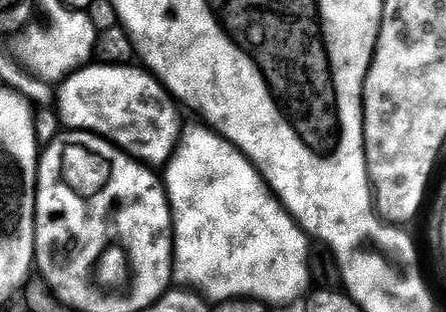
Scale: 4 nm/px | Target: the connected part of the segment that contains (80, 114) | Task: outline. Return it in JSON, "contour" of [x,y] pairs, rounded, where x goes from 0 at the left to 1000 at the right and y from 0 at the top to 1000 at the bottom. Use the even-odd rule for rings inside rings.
{"contour":[[[202,202],[157,234],[135,263],[123,346],[148,417],[217,426],[316,526],[368,535],[406,446],[410,385],[397,365],[401,337],[341,234],[298,218]]]}

